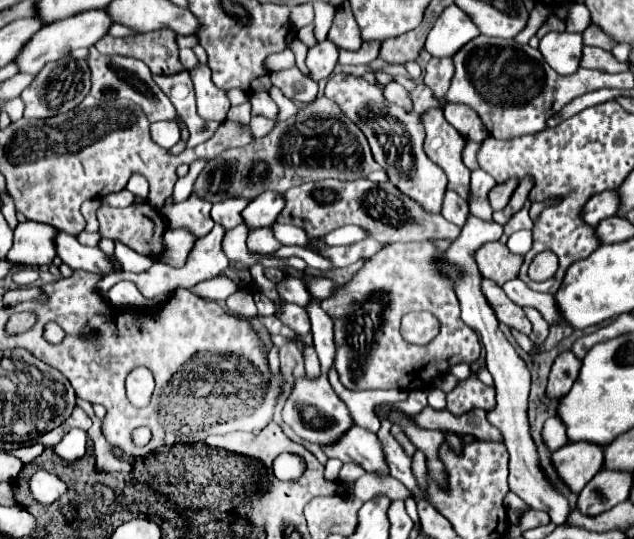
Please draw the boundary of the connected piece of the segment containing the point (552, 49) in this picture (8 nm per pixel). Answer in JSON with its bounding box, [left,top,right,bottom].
[539,33,583,75]

